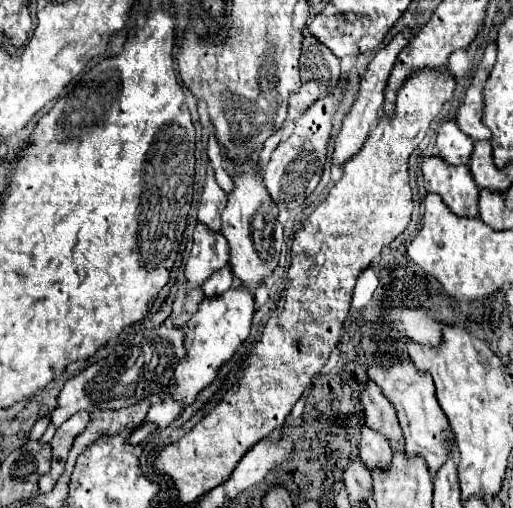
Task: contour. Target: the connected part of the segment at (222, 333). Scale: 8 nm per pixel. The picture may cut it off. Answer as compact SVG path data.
M244 287L230 289L228 293L224 293L224 297L216 297L216 301L208 301L208 297L206 297L200 303L198 313L188 321L188 327L186 327L186 335L184 335L186 359L178 361L178 365L174 367L172 385L162 389L158 405L150 407L146 419L140 423L140 425L144 425L144 423L156 425L156 429L148 437L148 441L156 433L164 431L172 421L176 421L180 417L180 413L184 411L184 405L192 405L196 395L216 379L220 367L224 363L228 363L234 357L234 353L238 351L238 347L246 341L246 337L250 333L252 315L254 315L254 295Z

